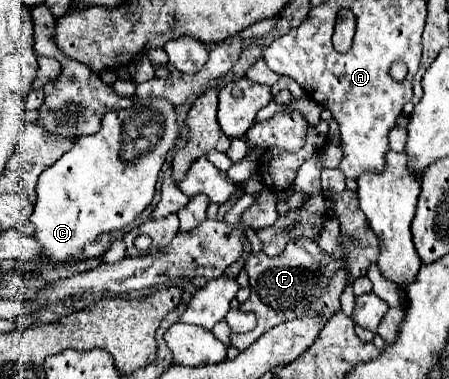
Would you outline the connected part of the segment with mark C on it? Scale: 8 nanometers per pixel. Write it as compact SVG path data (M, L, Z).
M144 99L140 105L134 103L128 109L104 113L98 133L78 139L78 143L74 143L68 153L64 153L40 175L36 187L38 201L30 221L36 225L34 237L40 241L44 255L50 257L50 263L58 263L68 259L68 255L82 253L84 245L96 241L102 233L128 227L150 205L156 191L158 173L166 161L168 151L180 137L180 125L176 121L178 107L174 107L168 99Z

